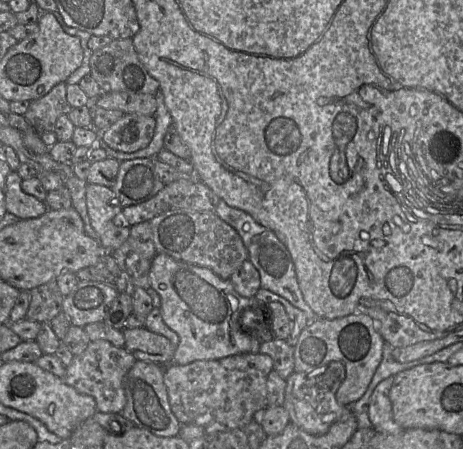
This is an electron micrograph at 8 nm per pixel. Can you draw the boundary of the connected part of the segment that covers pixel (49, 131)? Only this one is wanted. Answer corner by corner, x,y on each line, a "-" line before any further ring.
61,82
45,96
30,101
23,115
48,147
58,141
55,134
55,123
58,117
62,114
67,115
72,109
66,98
66,87
67,82

